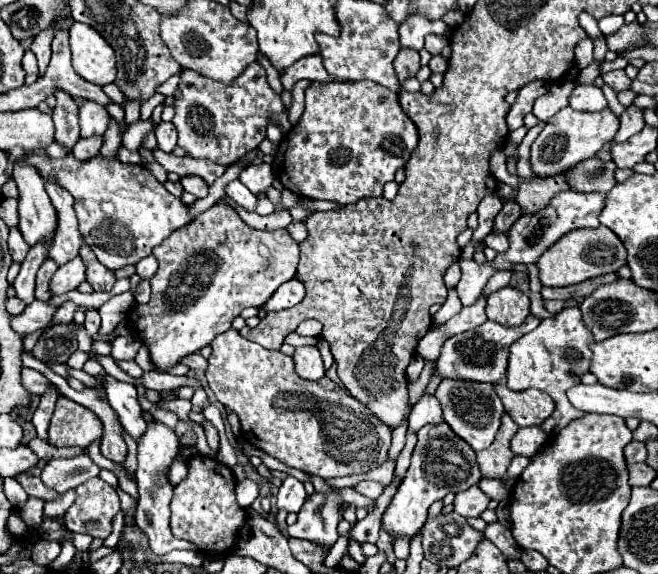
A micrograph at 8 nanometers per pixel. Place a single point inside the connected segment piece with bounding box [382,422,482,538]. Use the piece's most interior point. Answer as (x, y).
(442, 462)

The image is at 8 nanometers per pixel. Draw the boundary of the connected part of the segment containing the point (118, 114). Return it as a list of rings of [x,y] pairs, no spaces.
[[[110,103],[106,107],[108,113],[111,117],[118,120],[118,123],[120,124],[120,127],[122,128],[122,135],[127,131],[128,125],[124,122],[124,109],[121,105],[118,105],[117,103]]]

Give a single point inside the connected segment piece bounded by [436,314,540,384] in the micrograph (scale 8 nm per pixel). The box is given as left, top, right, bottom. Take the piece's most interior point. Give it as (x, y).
(481, 354)

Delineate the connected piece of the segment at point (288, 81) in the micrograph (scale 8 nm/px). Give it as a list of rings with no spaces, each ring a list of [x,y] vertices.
[[[314,54],[312,58],[300,58],[300,62],[294,62],[288,70],[284,70],[284,74],[280,74],[280,82],[282,82],[284,90],[288,90],[288,92],[302,78],[318,80],[318,82],[330,82],[332,80],[332,76],[326,74],[326,70],[322,66],[320,54]]]

